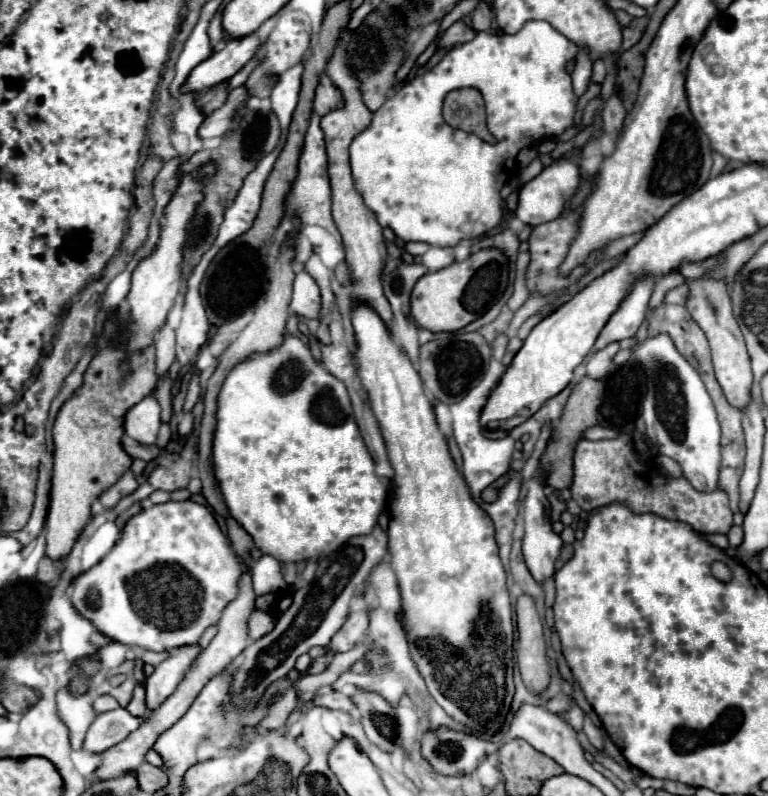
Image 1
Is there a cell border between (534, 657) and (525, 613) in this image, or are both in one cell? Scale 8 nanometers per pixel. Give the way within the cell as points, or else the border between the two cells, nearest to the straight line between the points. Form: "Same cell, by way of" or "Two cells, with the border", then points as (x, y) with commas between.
Same cell, by way of (529, 635)

